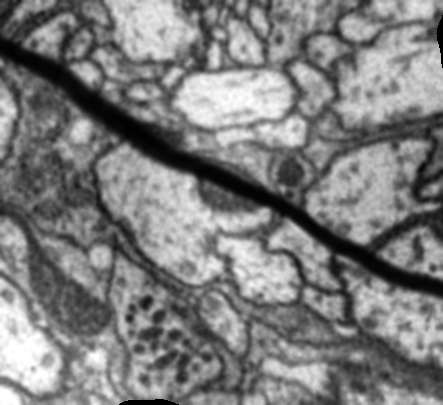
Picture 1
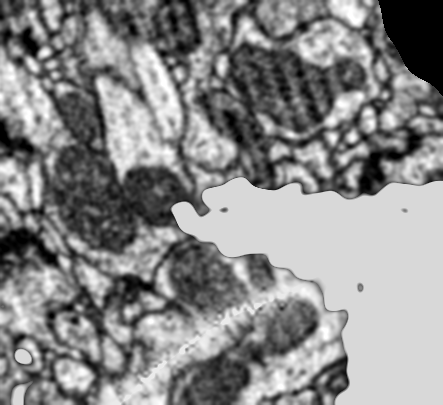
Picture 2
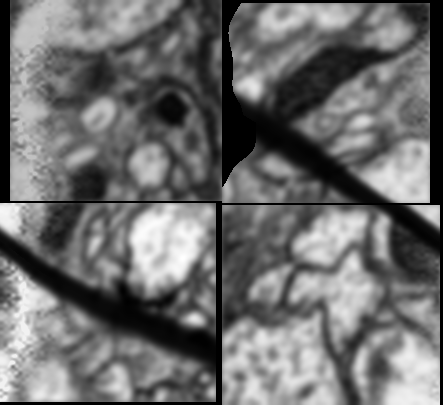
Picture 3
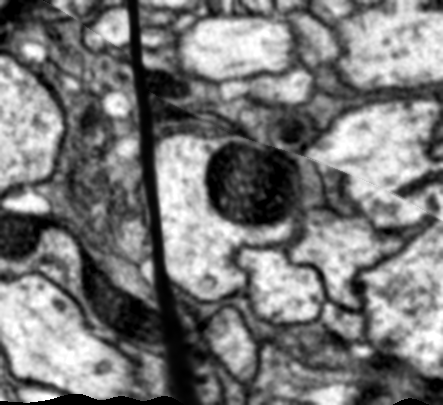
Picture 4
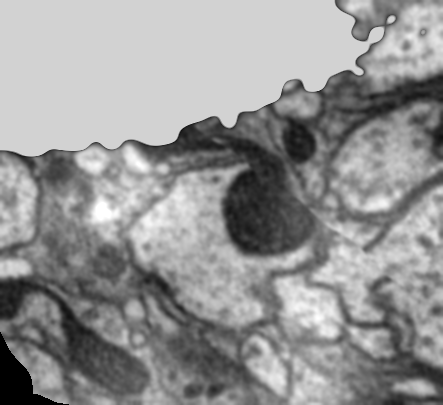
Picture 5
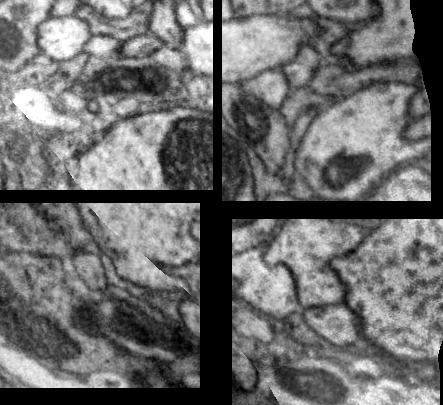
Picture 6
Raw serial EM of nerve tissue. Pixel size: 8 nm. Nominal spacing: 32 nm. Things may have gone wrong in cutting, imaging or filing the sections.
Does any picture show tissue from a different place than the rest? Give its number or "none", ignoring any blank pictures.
2

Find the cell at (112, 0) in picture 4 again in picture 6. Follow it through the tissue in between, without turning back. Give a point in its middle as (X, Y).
(68, 3)

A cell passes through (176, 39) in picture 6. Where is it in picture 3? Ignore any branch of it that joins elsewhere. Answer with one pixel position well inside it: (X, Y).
(112, 274)

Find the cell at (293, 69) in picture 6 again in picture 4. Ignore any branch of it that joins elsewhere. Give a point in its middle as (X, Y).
(317, 47)

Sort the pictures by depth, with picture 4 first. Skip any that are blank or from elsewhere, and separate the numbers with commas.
4, 1, 5, 3, 6

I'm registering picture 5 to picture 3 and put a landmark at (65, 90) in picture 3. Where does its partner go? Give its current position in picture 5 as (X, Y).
(77, 196)

